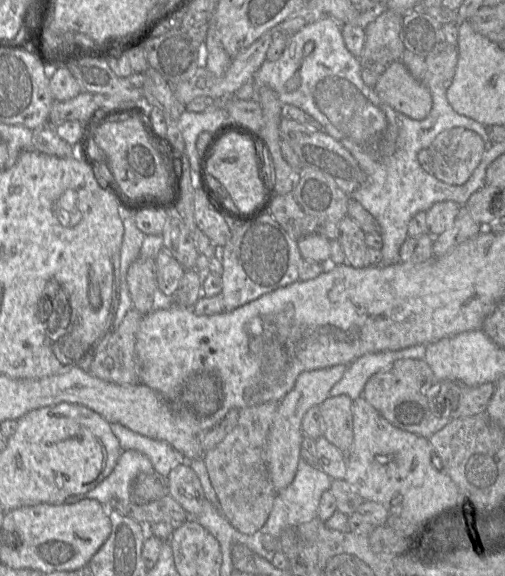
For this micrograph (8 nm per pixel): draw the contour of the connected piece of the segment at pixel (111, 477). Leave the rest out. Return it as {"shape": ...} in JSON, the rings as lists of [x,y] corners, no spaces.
{"shape":[[[137,450],[121,452],[113,471],[92,490],[75,495],[64,503],[76,503],[82,499],[94,499],[104,506],[118,502],[133,502],[132,484],[139,474],[155,474],[149,458]]]}

